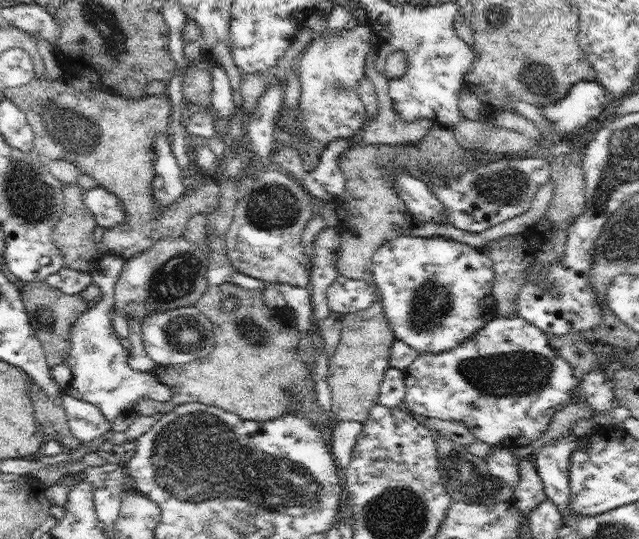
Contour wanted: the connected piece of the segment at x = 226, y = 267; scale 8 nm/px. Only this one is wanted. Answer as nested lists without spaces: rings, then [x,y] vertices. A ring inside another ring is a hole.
[[[209,235],[207,244],[211,249],[211,255],[208,255],[209,266],[206,272],[206,280],[209,286],[220,286],[223,283],[232,282],[243,289],[266,287],[266,283],[262,280],[244,275],[231,266],[222,238]]]

